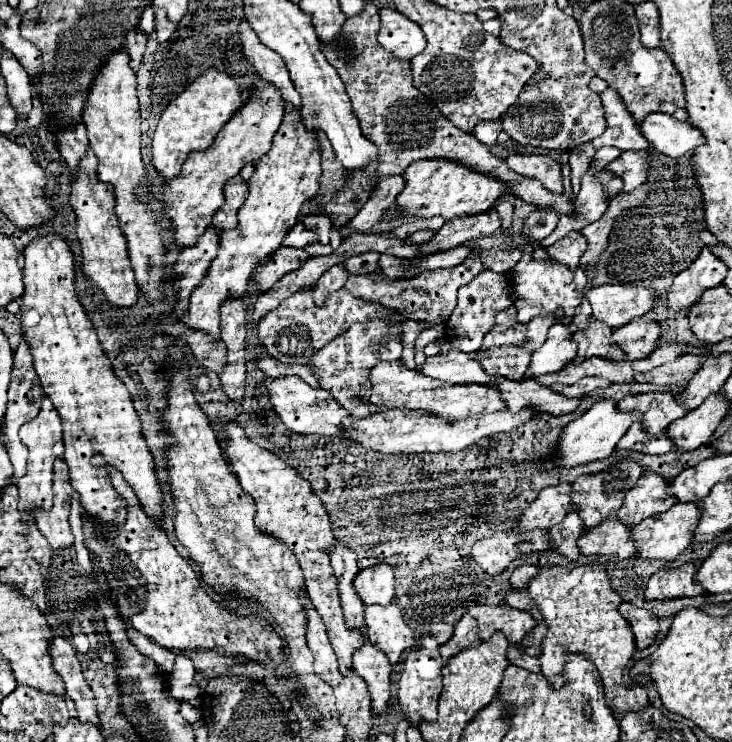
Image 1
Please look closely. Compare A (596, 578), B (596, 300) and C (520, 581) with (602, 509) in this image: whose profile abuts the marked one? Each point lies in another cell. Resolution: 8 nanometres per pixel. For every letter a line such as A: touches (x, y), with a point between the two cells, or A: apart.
A: apart
B: apart
C: apart

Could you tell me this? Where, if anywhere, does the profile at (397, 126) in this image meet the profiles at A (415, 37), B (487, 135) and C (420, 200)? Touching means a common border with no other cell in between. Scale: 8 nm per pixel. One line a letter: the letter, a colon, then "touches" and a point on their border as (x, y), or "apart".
A: touches (382, 45)
B: touches (479, 140)
C: touches (461, 165)

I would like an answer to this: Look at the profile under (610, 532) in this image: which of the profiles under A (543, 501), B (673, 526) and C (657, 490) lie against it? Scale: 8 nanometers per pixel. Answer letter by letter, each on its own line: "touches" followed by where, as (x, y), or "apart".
A: apart
B: touches (631, 540)
C: touches (621, 521)

